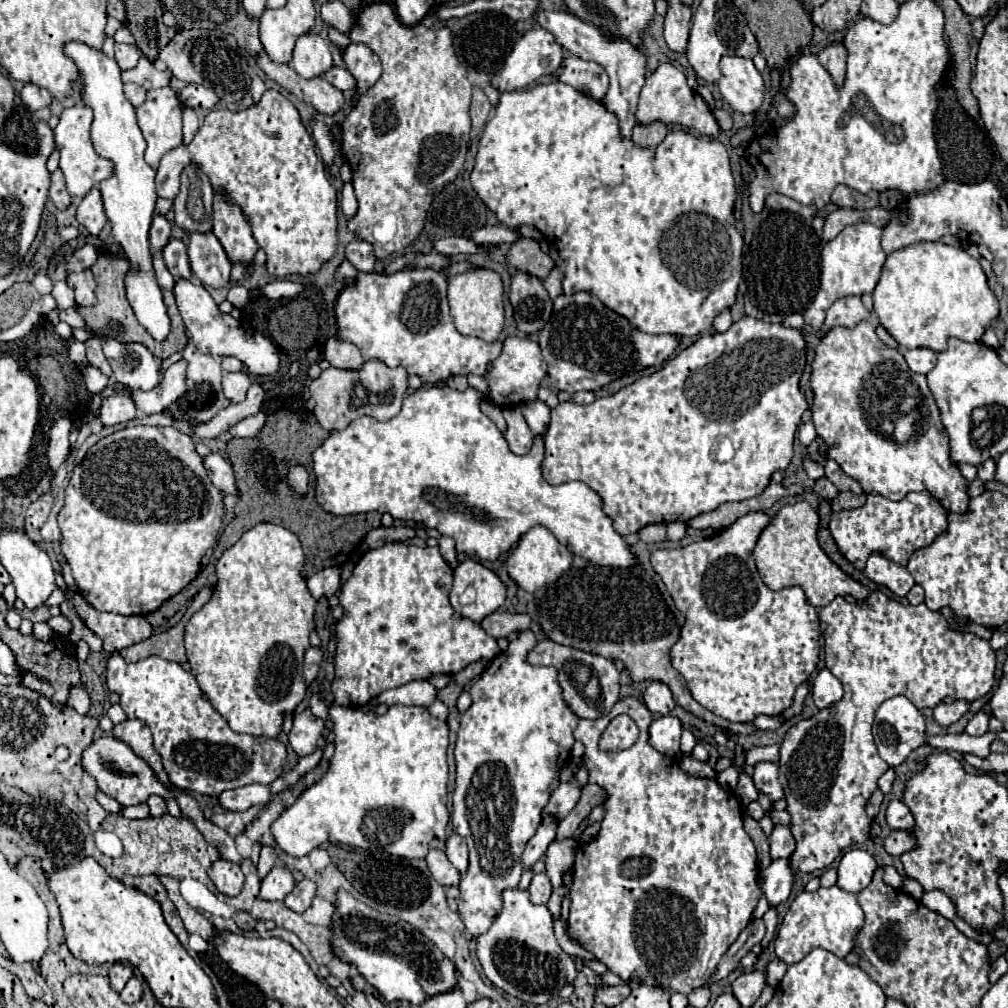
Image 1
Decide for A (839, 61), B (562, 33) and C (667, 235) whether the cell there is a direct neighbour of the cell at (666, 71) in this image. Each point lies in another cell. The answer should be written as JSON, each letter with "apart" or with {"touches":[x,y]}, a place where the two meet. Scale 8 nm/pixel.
{"A":"apart","B":{"touches":[638,100]},"C":{"touches":[706,136]}}

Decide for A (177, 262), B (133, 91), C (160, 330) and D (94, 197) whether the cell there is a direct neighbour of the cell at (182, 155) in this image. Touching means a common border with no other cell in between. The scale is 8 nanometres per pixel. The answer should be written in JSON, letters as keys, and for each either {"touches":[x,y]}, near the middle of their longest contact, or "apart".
{"A":"apart","B":"apart","C":{"touches":[154,185]},"D":"apart"}

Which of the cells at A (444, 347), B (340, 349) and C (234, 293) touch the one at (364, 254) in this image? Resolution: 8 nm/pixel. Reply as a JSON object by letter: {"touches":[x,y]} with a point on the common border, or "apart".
{"A":{"touches":[366,272]},"B":"apart","C":"apart"}

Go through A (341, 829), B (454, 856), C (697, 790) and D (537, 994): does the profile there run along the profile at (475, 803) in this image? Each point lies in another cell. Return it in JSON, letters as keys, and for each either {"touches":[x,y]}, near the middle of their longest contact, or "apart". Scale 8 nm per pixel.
{"A":{"touches":[449,804]},"B":{"touches":[467,849]},"C":{"touches":[574,729]},"D":{"touches":[499,912]}}

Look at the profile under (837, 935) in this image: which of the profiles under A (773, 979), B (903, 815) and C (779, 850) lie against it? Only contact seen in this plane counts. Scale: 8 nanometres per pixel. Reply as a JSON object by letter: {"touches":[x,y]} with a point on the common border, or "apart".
{"A":{"touches":[782,961]},"B":"apart","C":"apart"}

